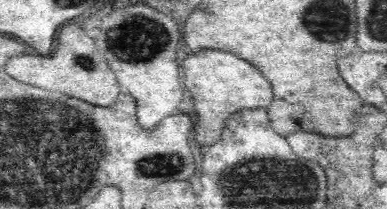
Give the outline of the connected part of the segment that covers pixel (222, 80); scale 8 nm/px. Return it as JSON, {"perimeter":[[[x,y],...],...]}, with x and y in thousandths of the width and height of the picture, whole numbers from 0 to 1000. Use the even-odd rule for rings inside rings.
{"perimeter":[[[517,239],[483,263],[470,297],[468,373],[481,431],[496,450],[501,522],[514,565],[499,622],[504,699],[556,689],[571,651],[592,555],[630,522],[680,517],[705,478],[695,383],[643,297],[561,239]]]}

